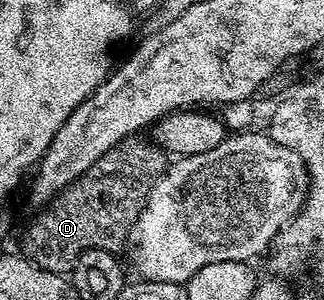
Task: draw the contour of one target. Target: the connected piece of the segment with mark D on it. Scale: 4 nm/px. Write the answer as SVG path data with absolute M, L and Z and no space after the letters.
M131 136L123 140L120 144L113 146L84 176L80 176L68 188L64 188L61 194L49 203L41 211L42 214L26 230L22 242L26 245L24 254L35 265L48 272L62 275L69 275L74 269L76 260L89 250L113 250L121 251L121 246L131 241L134 227L138 224L138 215L145 203L146 197L150 195L150 187L166 171L168 165L168 155L161 150L158 145L146 136Z

